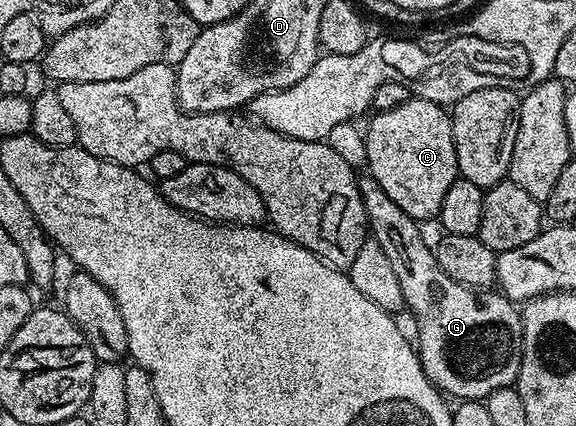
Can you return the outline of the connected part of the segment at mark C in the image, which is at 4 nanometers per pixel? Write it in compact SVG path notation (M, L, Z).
M412 96L406 104L373 113L371 118L364 138L367 173L382 184L386 196L390 196L402 212L417 220L435 219L450 184L458 177L449 111L430 100Z

